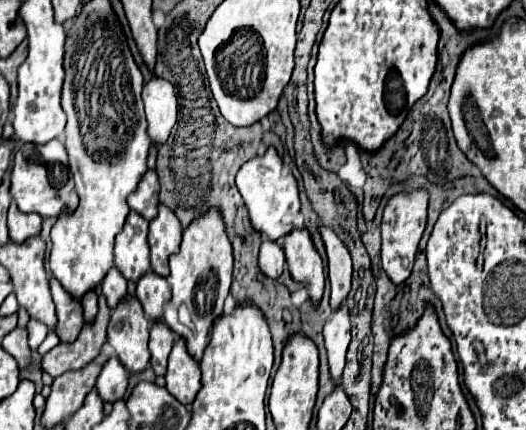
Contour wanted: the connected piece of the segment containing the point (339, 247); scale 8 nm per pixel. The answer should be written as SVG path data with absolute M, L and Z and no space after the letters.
M321 226L321 236L325 242L327 258L329 258L329 282L331 282L331 310L339 310L351 292L351 256L345 244L337 238L331 228Z

